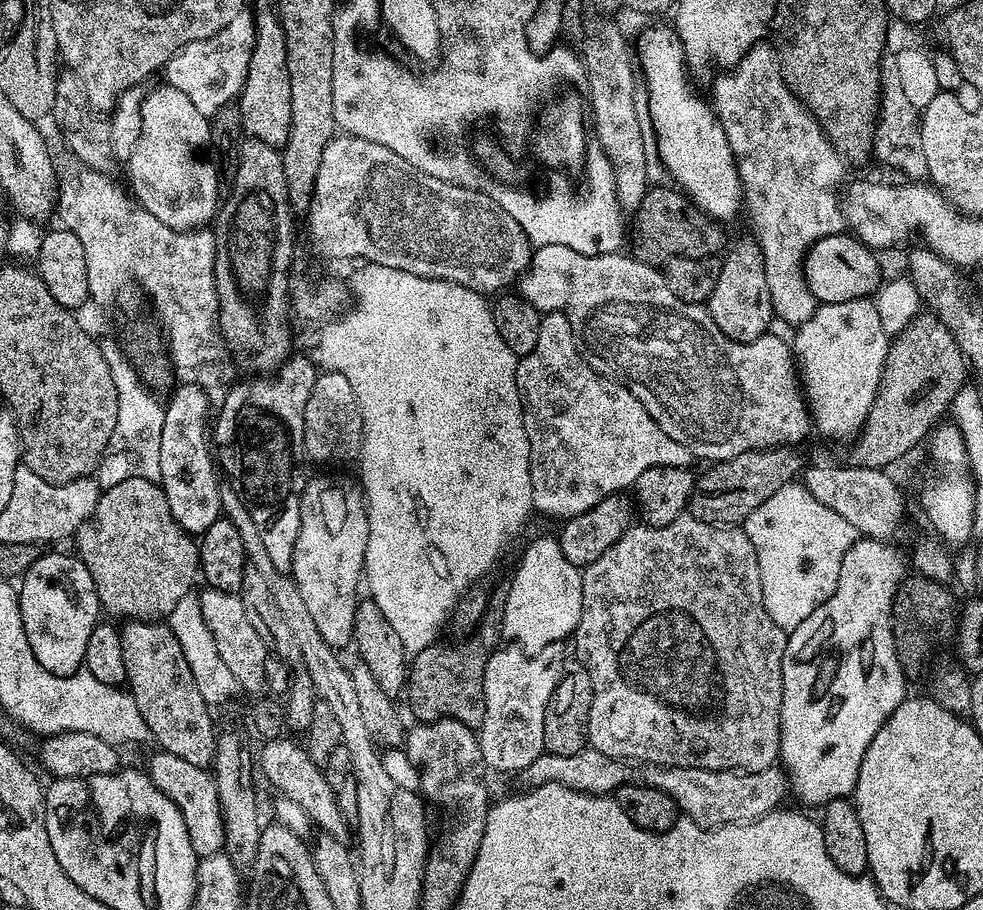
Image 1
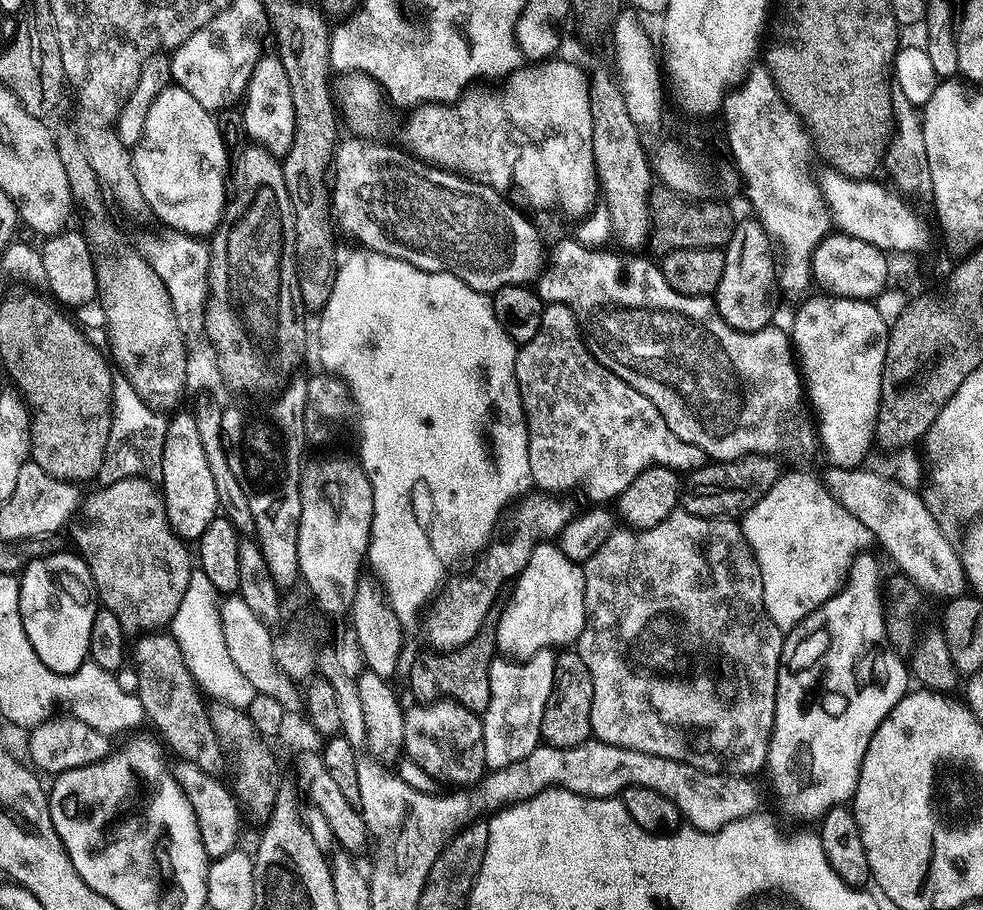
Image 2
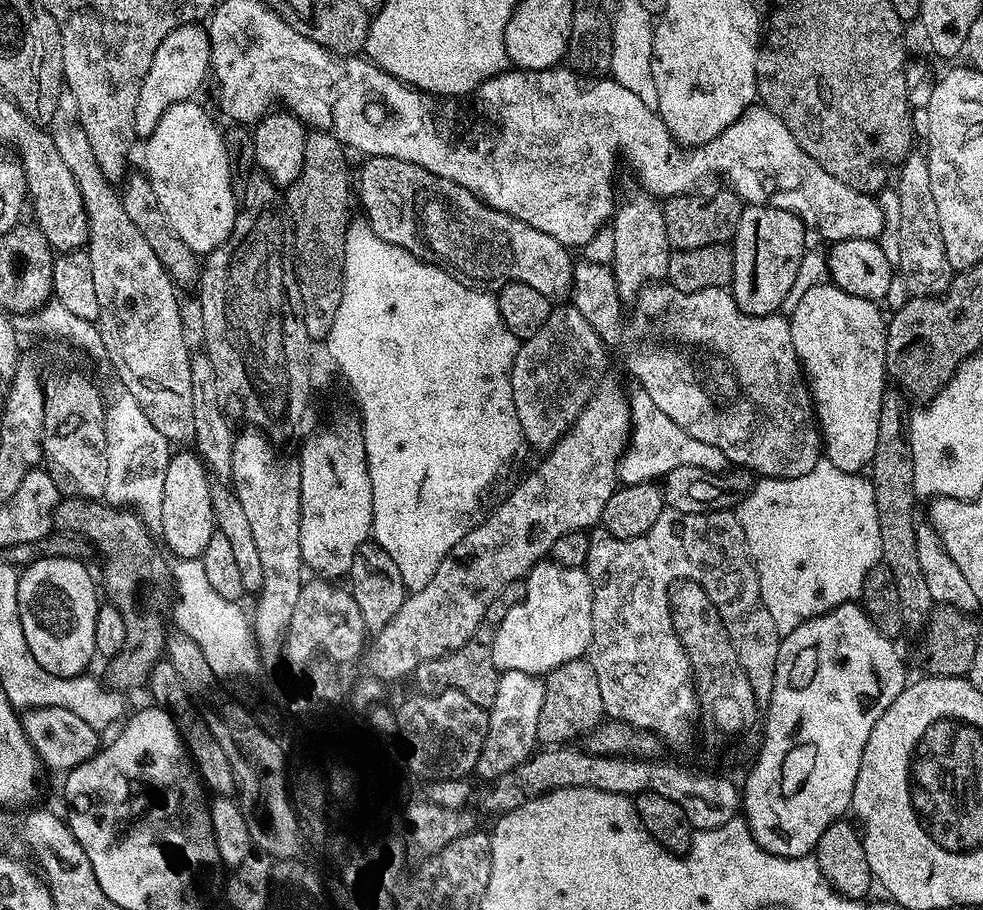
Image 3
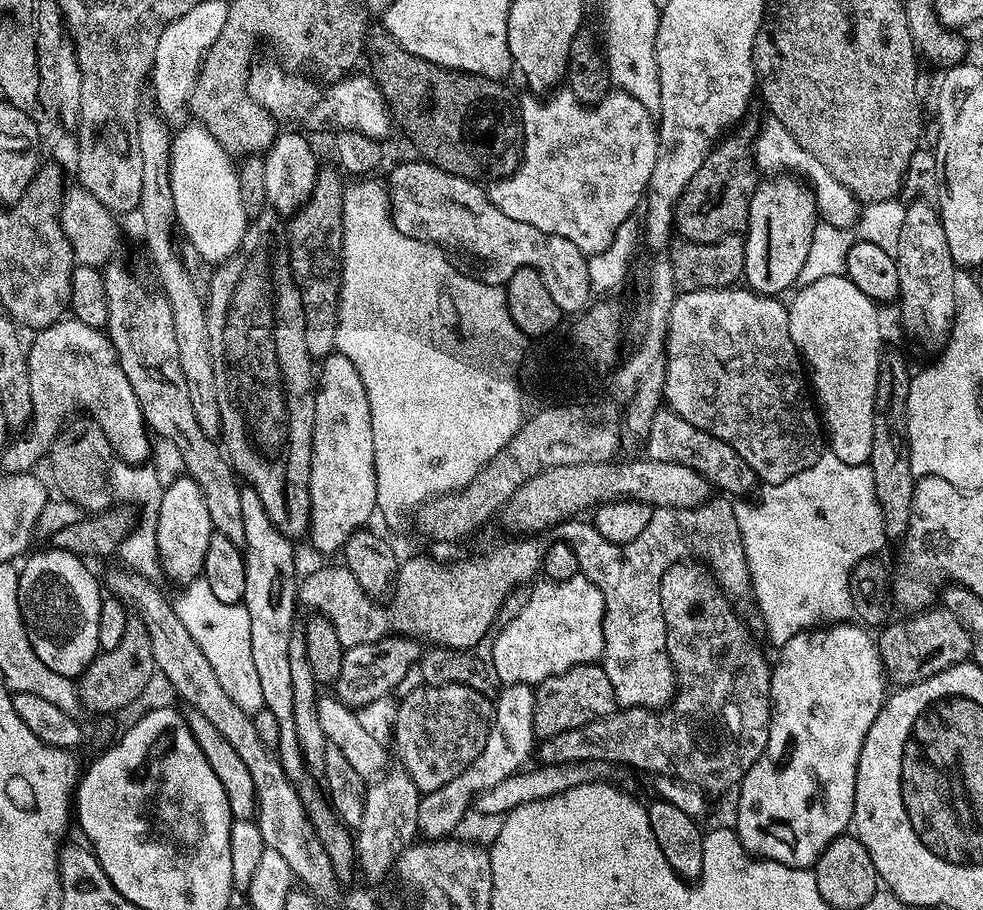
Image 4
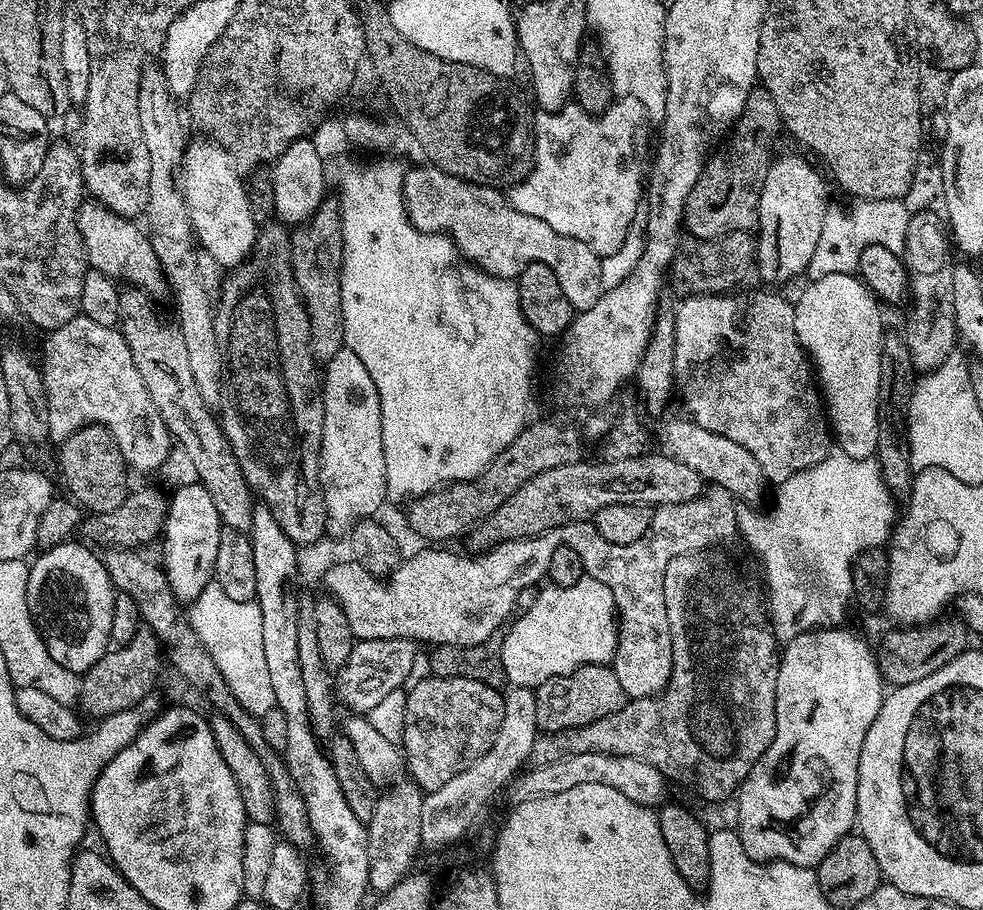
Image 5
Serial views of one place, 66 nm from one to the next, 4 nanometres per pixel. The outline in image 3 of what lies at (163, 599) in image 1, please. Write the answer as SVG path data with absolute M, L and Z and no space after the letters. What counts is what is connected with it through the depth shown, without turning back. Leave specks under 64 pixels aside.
M65 495L52 513L52 523L57 529L72 531L87 538L95 550L97 548L104 555L102 592L119 608L125 620L124 648L110 660L111 683L120 690L136 688L139 684L140 687L147 685L153 665L165 651L166 631L164 632L164 616L160 613L159 604L164 596L164 583L169 583L170 580L169 561L164 561L165 553L158 544L156 549L149 526L135 511L127 510L127 507L113 506L100 500Z

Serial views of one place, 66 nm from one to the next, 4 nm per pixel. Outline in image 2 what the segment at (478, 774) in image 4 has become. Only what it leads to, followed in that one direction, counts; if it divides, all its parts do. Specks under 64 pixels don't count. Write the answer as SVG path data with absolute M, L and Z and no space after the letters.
M545 650L526 660L496 658L490 666L490 702L482 713L485 762L489 769L526 758L541 743L542 714L554 686L556 656Z

